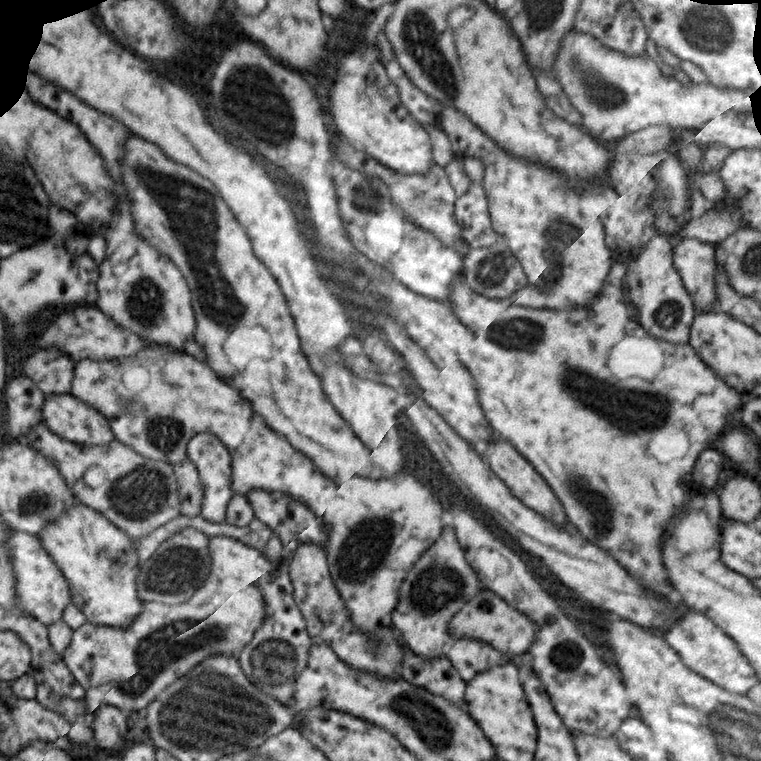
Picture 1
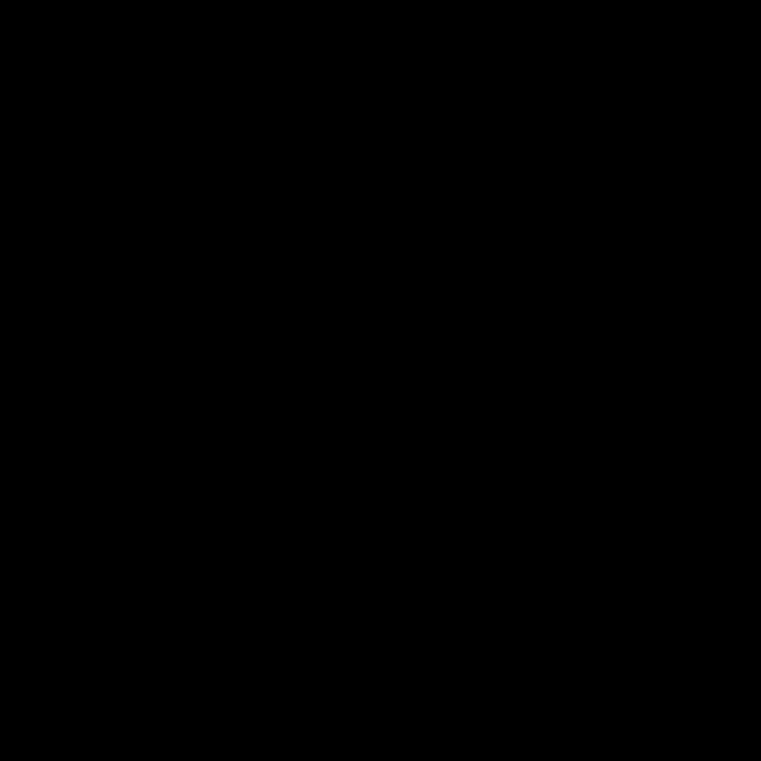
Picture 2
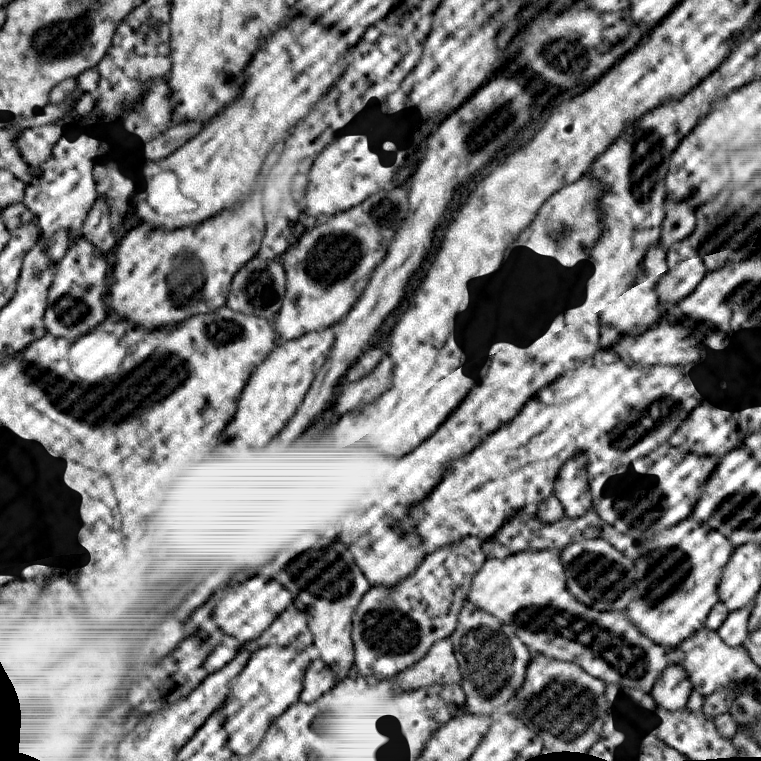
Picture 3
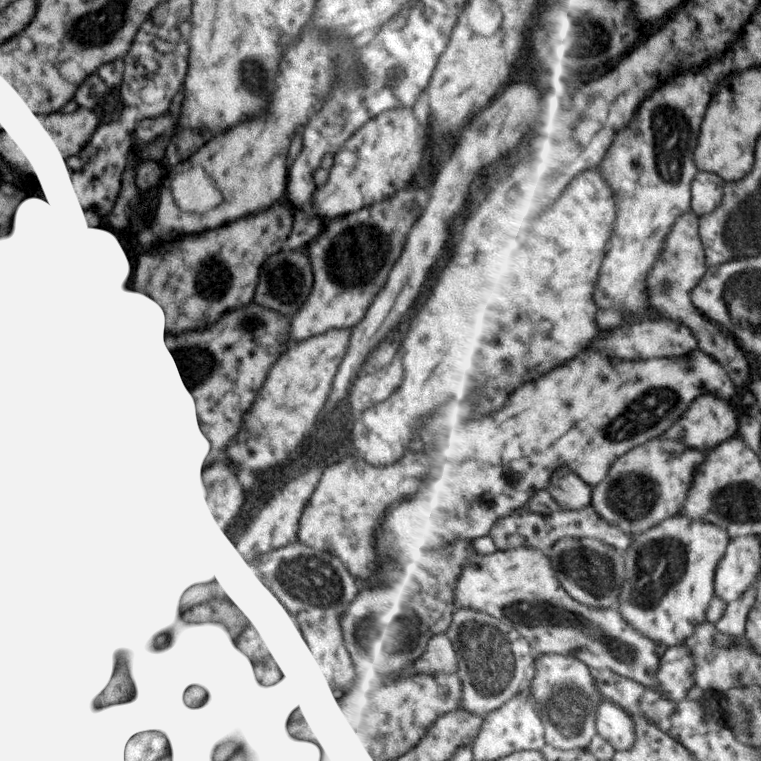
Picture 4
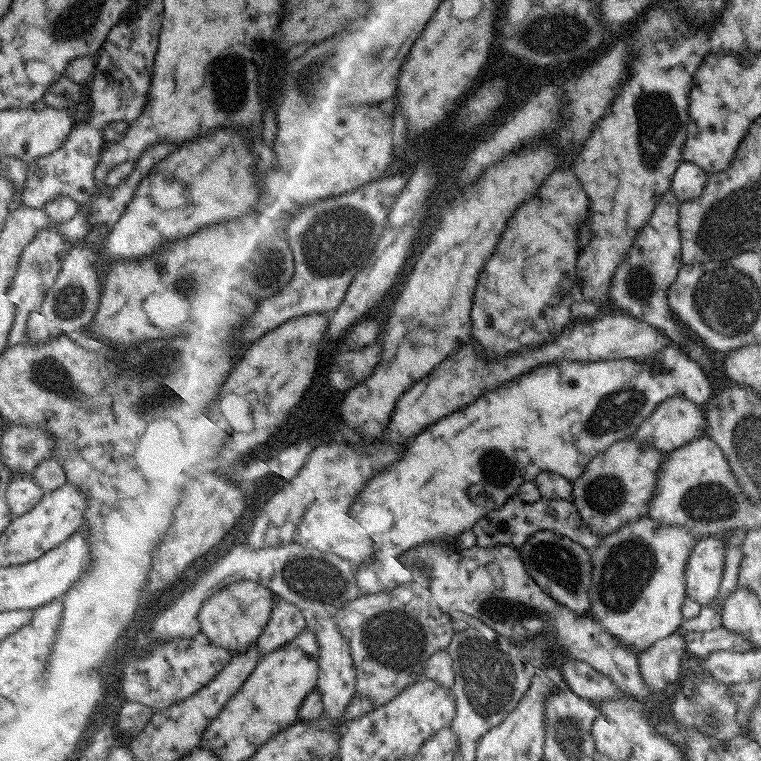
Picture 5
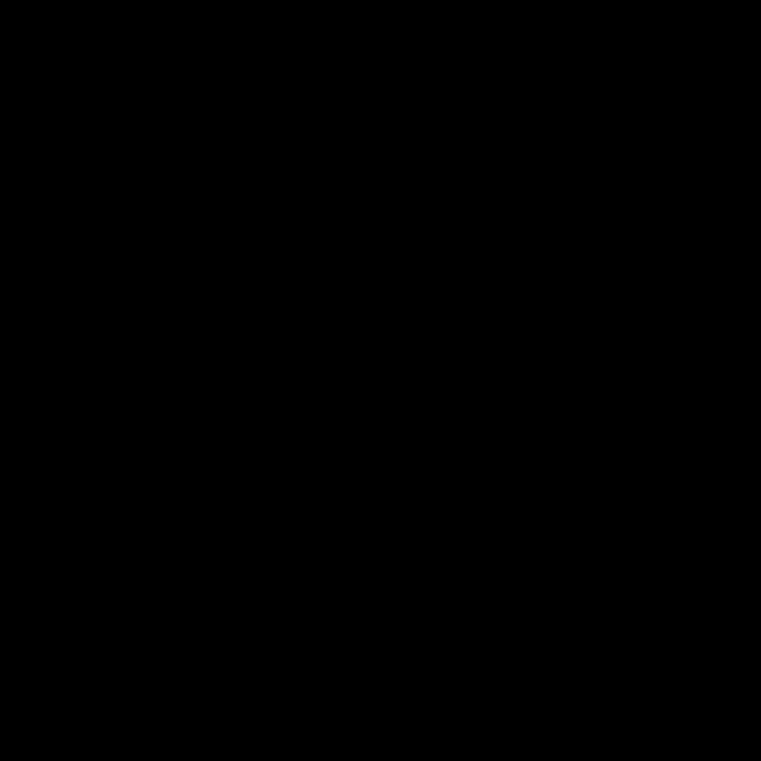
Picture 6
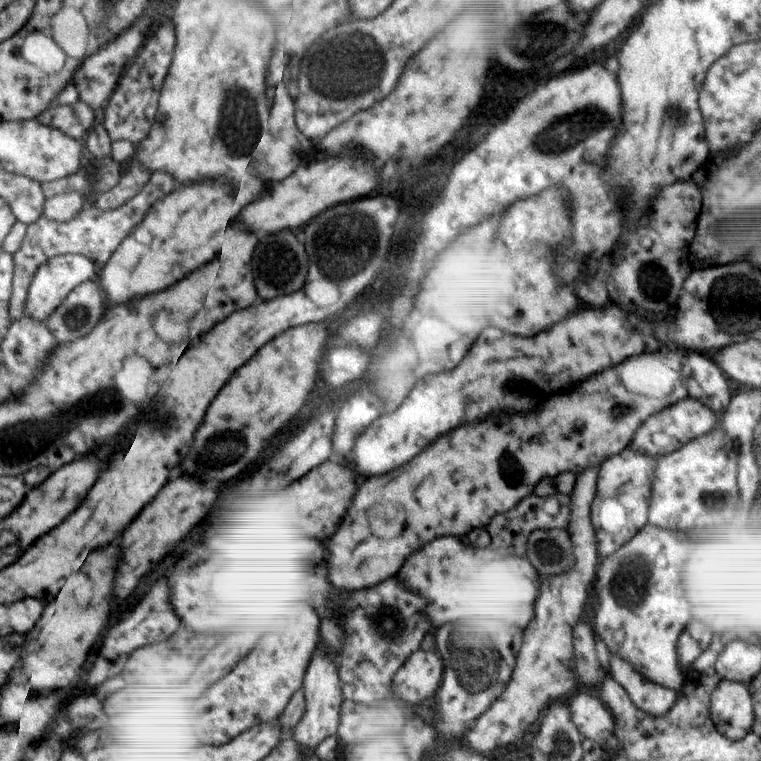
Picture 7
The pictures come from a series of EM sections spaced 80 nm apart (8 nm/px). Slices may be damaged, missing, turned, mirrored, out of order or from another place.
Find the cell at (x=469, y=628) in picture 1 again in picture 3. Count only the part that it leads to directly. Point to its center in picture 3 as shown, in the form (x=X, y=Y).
(x=247, y=609)

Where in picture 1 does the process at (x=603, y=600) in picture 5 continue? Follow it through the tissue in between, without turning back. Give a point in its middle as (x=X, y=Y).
(x=101, y=564)

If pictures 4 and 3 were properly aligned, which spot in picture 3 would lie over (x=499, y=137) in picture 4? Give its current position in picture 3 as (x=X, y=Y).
(x=473, y=143)

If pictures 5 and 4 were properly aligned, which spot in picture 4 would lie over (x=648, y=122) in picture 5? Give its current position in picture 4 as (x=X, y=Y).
(x=664, y=129)

